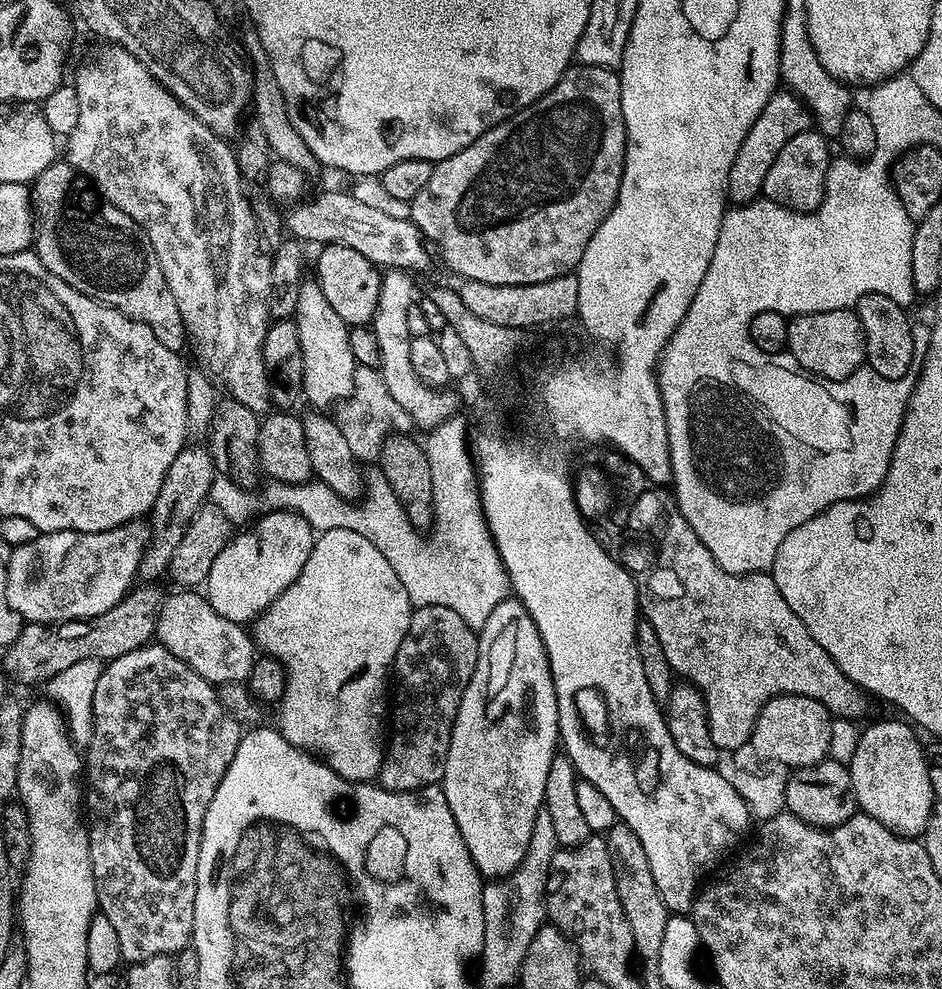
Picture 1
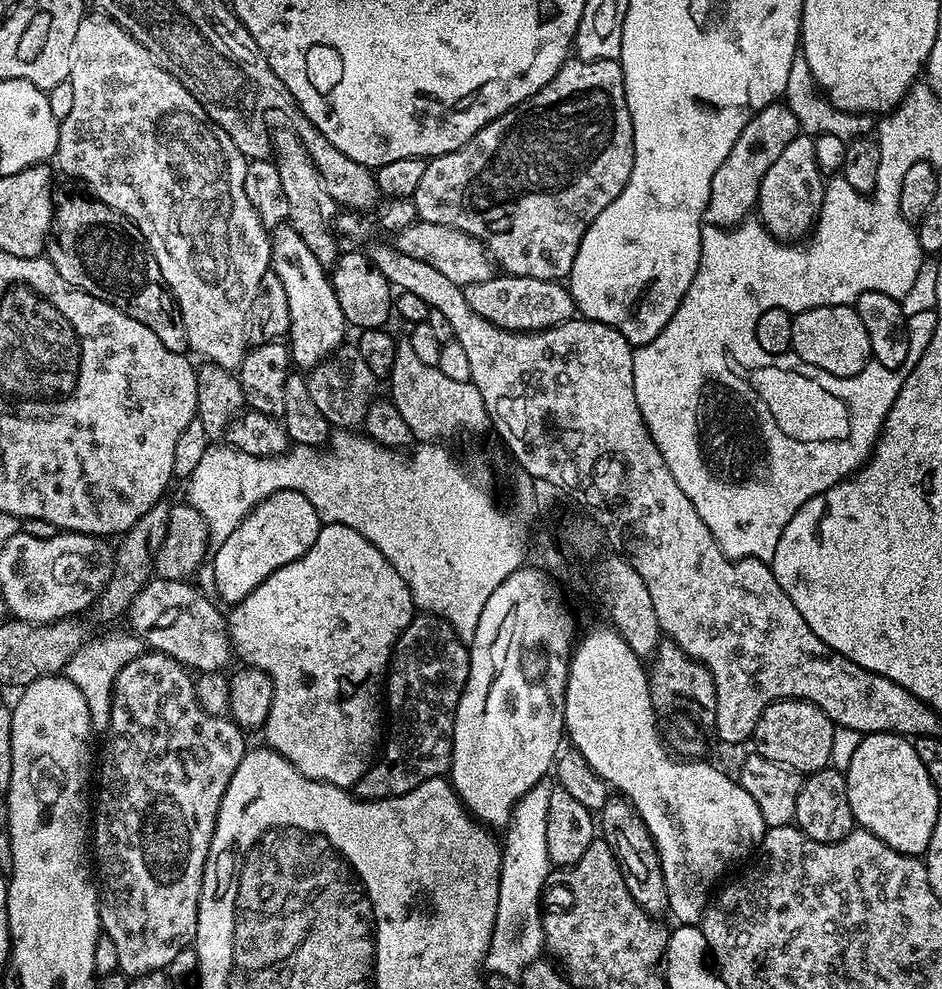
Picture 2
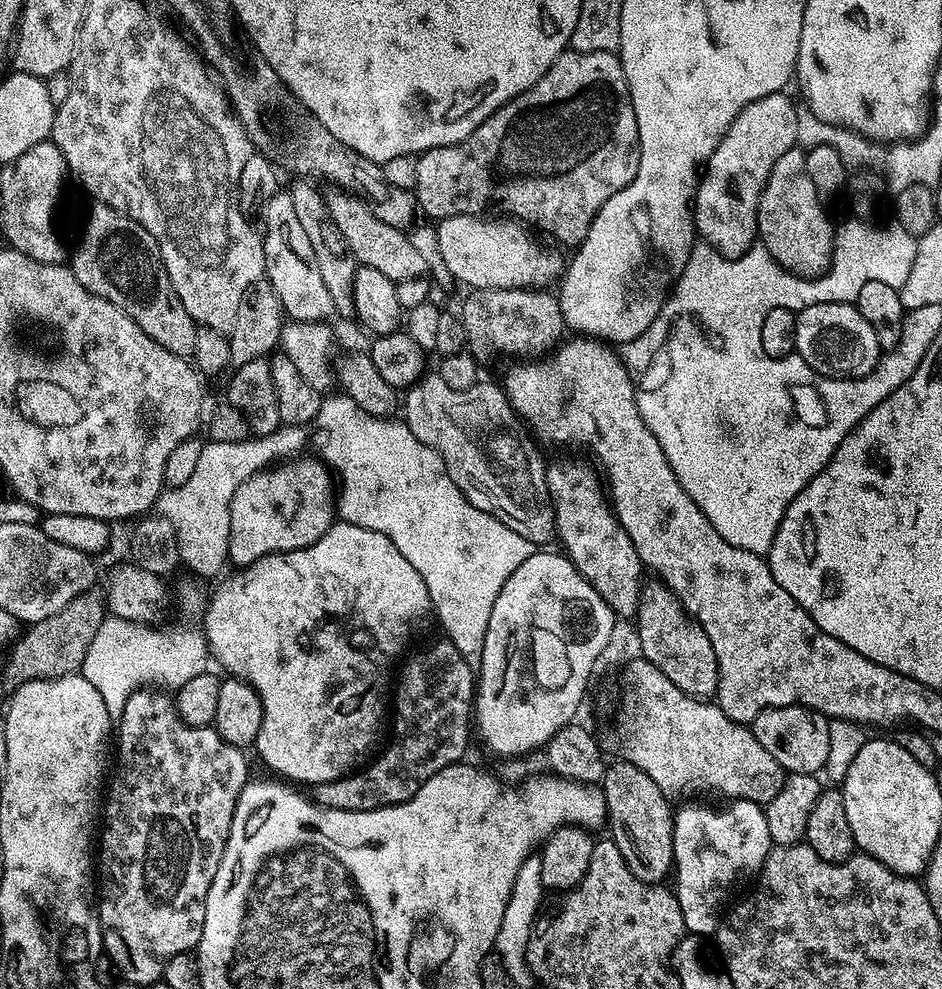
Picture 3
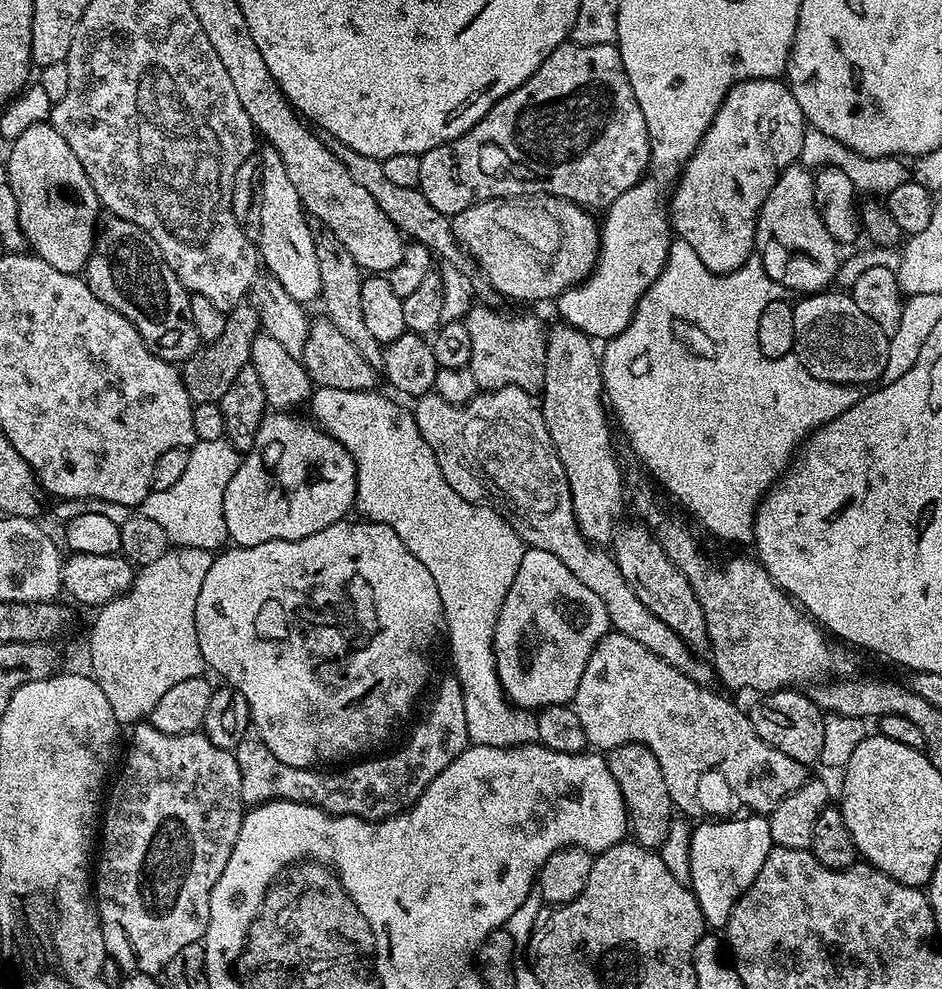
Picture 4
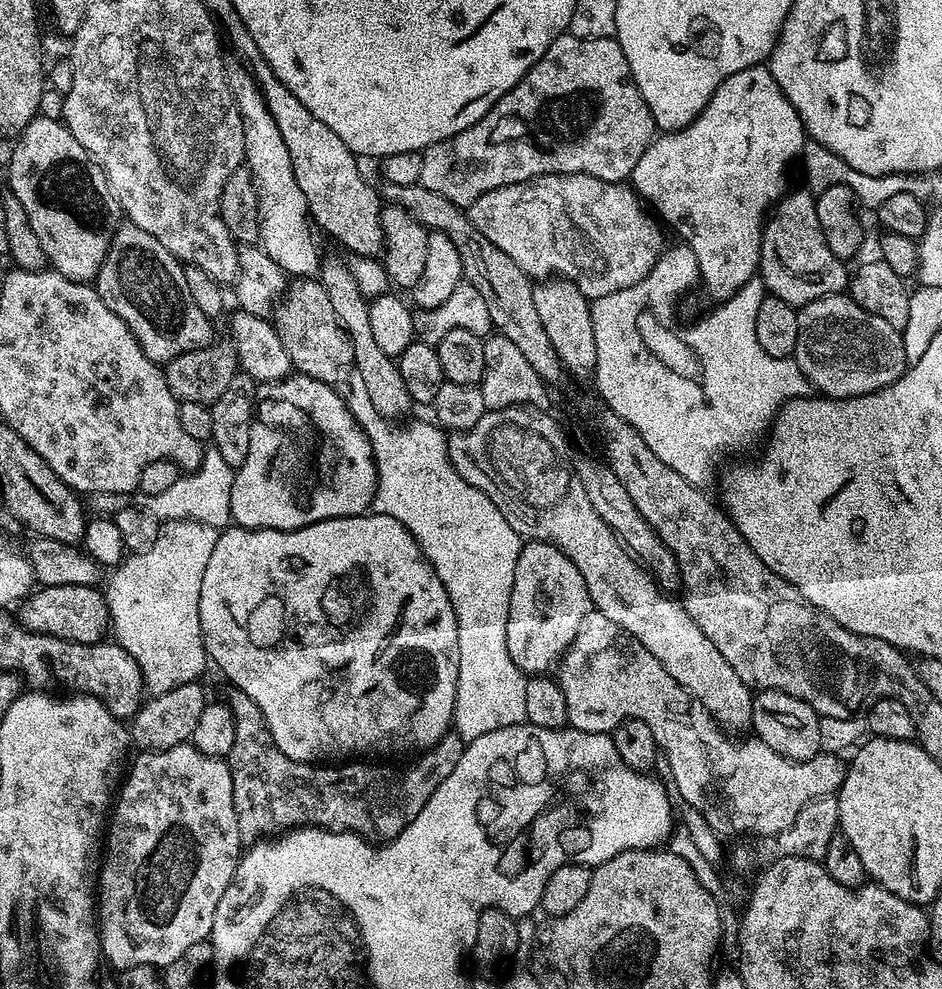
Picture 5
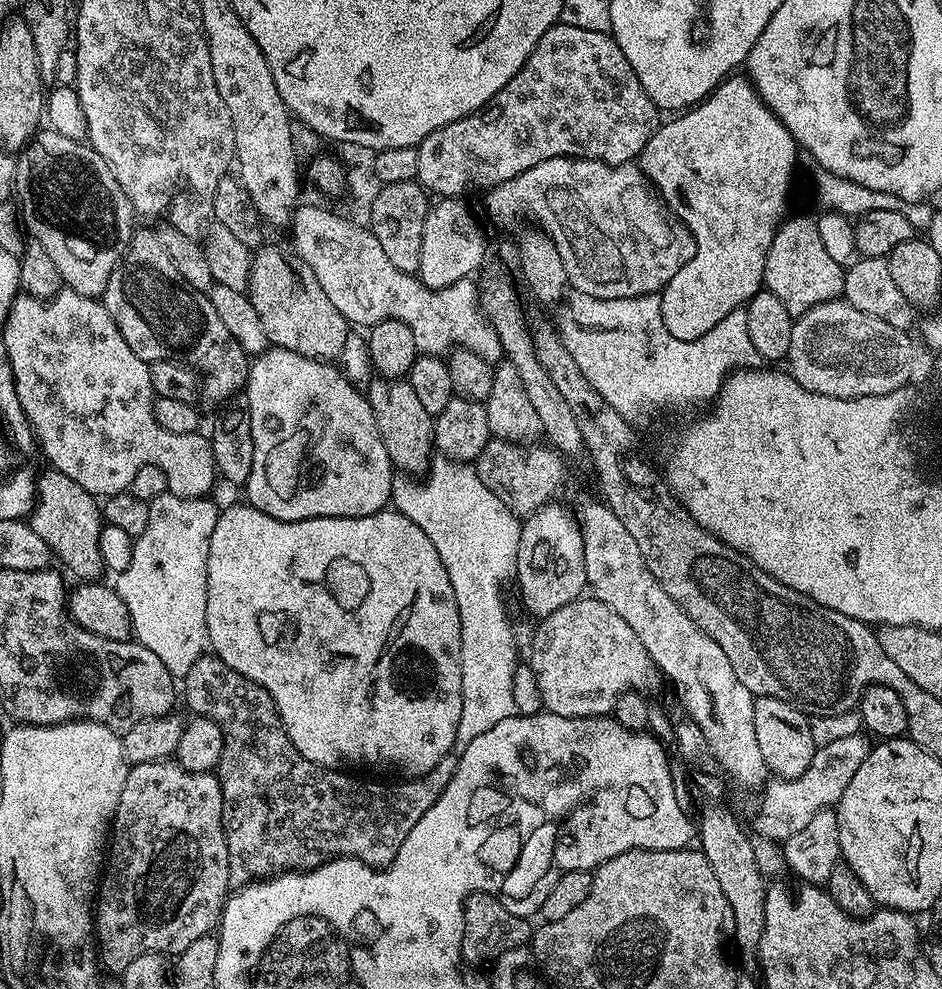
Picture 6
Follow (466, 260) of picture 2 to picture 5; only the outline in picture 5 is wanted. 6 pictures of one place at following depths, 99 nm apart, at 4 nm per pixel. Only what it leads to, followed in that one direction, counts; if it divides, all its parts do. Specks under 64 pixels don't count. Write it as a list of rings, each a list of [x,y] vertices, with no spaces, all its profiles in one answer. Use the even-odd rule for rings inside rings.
[[[546,174],[521,184],[507,184],[482,194],[482,198],[478,198],[472,204],[467,205],[466,211],[470,222],[476,229],[490,242],[494,242],[494,246],[498,246],[498,250],[502,250],[502,254],[509,256],[528,277],[548,278],[555,274],[557,277],[567,278],[578,286],[578,290],[583,296],[589,298],[614,294],[618,290],[626,290],[630,286],[642,282],[642,278],[646,278],[646,274],[650,274],[650,270],[660,261],[661,256],[666,251],[666,243],[664,244],[665,229],[662,227],[661,221],[646,207],[645,201],[640,199],[635,188],[624,182],[618,184],[606,182],[602,178],[594,178],[590,174]]]

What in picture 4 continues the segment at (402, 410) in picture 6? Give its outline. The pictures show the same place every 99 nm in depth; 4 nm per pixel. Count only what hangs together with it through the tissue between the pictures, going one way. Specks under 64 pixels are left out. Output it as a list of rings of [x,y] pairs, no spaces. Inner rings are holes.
[[[309,219],[308,225],[310,234],[314,238],[314,254],[318,254],[318,278],[320,279],[318,300],[319,303],[324,303],[323,315],[331,320],[334,326],[338,326],[338,330],[342,330],[342,335],[347,340],[354,342],[354,346],[358,346],[366,362],[370,362],[377,370],[383,369],[384,348],[378,342],[378,338],[370,334],[362,314],[362,282],[365,273],[358,266],[358,262],[354,262],[350,250],[346,250],[346,246],[342,246],[342,242],[334,238],[334,234],[328,227],[313,219]]]

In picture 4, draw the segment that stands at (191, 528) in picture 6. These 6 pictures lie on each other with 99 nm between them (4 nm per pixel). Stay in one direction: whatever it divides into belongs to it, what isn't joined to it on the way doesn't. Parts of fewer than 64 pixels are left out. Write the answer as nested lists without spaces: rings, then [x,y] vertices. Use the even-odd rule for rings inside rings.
[[[169,547],[158,562],[145,564],[135,573],[127,592],[116,596],[97,611],[100,613],[92,624],[92,641],[88,644],[88,652],[92,655],[90,672],[102,686],[117,724],[132,726],[151,717],[154,706],[158,706],[158,698],[162,698],[170,686],[178,686],[178,682],[186,682],[186,678],[194,678],[205,671],[206,665],[198,646],[194,610],[198,606],[198,590],[202,590],[202,582],[213,559],[213,553],[201,548]]]

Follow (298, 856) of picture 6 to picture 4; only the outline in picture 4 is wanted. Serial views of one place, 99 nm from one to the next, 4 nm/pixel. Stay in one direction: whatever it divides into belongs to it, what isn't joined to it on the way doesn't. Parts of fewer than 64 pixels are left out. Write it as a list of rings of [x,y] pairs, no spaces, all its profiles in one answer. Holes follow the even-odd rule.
[[[452,674],[438,680],[430,688],[433,700],[428,704],[428,713],[411,725],[412,737],[397,752],[361,759],[348,766],[353,768],[345,772],[286,766],[286,762],[278,762],[278,758],[270,754],[266,742],[259,735],[249,735],[234,749],[242,774],[240,799],[248,806],[266,804],[269,800],[293,800],[299,804],[313,804],[332,816],[357,816],[363,820],[386,820],[411,808],[426,786],[430,786],[446,766],[456,761],[458,754],[470,747],[462,686]]]

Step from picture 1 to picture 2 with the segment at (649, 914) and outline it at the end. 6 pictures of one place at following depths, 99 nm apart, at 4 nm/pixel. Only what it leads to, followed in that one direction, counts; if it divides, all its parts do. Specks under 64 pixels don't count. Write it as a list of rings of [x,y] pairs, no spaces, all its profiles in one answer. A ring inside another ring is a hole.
[[[609,798],[598,813],[598,828],[603,839],[607,840],[608,845],[616,852],[626,882],[626,890],[630,890],[634,902],[638,902],[638,906],[642,906],[642,910],[649,914],[667,913],[668,895],[662,878],[660,855],[650,830],[646,830],[642,818],[636,813],[636,807],[623,798]]]

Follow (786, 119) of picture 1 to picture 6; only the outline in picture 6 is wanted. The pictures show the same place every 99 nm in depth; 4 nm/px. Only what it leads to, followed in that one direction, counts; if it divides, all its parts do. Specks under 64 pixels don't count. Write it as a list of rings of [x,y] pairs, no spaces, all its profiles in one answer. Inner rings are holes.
[[[744,74],[729,76],[699,104],[683,114],[673,115],[665,124],[663,121],[650,142],[646,142],[638,157],[644,177],[667,204],[669,212],[690,229],[696,243],[694,258],[658,293],[662,322],[674,340],[702,338],[702,334],[714,330],[726,314],[735,308],[744,308],[761,291],[770,242],[774,242],[774,234],[789,211],[788,191],[792,188],[796,152],[798,145],[790,130],[768,109]]]

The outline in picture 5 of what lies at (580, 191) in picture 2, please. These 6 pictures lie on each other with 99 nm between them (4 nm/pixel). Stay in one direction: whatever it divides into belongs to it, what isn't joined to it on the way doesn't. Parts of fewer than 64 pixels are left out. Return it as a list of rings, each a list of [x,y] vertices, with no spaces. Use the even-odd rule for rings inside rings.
[[[559,36],[513,88],[474,126],[424,149],[420,183],[450,202],[467,206],[482,194],[546,174],[590,174],[615,184],[627,181],[658,129],[615,38]]]

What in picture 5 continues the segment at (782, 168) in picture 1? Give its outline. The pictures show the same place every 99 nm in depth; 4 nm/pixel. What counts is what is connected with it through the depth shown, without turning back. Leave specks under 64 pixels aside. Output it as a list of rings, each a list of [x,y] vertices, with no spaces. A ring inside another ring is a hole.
[[[789,191],[781,196],[765,219],[758,269],[765,289],[793,306],[803,306],[843,293],[850,284],[849,269],[844,269],[845,261],[835,257],[830,247],[826,246],[815,209],[817,197],[811,191],[803,191]]]

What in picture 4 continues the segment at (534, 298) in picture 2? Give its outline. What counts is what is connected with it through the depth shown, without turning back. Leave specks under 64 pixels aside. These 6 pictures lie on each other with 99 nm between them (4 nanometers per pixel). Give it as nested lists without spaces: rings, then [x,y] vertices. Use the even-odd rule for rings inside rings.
[[[473,303],[463,321],[466,330],[470,330],[470,346],[472,347],[467,367],[474,374],[477,389],[495,390],[506,386],[518,386],[526,392],[539,393],[544,387],[546,378],[546,348],[548,346],[546,324],[528,312],[522,313],[521,316],[507,316],[506,313],[499,312],[496,308],[487,308],[484,304],[487,303]]]

